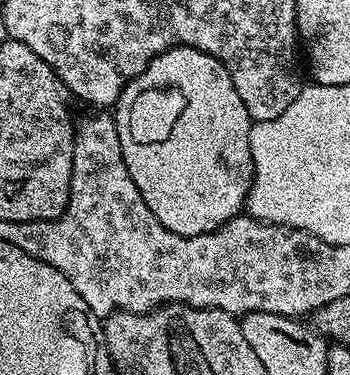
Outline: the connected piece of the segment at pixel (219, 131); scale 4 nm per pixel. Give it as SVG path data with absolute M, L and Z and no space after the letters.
M175 45L173 49L164 51L140 75L132 78L124 87L124 91L118 96L116 104L112 109L112 116L116 123L116 131L120 135L120 147L124 155L124 163L128 167L128 175L132 175L132 183L136 183L136 191L148 203L148 211L160 219L168 231L172 231L181 237L195 237L212 233L219 229L226 221L231 221L233 217L239 216L243 212L246 204L246 194L250 191L250 184L254 182L254 160L252 159L252 147L250 146L250 126L252 124L248 115L248 107L244 107L244 99L240 99L240 91L232 83L232 75L212 55L208 55L199 49L193 49L187 45Z

